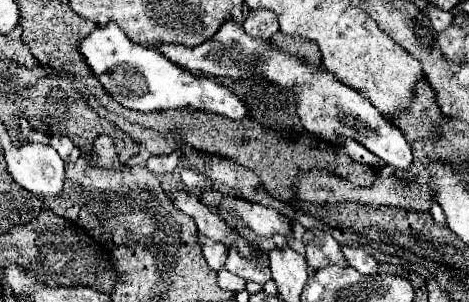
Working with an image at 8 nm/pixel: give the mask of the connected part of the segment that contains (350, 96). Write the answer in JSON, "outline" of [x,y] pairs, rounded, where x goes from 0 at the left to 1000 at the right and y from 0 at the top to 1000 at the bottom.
{"outline":[[[480,70],[480,83],[467,89],[467,103],[441,129],[437,142],[420,156],[386,156],[386,149],[335,149],[360,202],[386,215],[399,235],[429,235],[450,255],[493,255],[493,262],[527,262],[557,248],[582,281],[595,281],[599,295],[612,295],[633,315],[633,381],[642,414],[684,460],[710,460],[714,447],[753,454],[761,474],[770,474],[778,493],[812,520],[825,546],[842,560],[868,560],[881,536],[876,483],[859,454],[855,427],[825,407],[812,381],[804,381],[804,361],[778,334],[761,301],[744,301],[740,281],[731,281],[706,235],[689,222],[667,222],[638,189],[578,149],[574,129],[548,129],[531,123],[518,103],[518,83],[501,70]]]}

